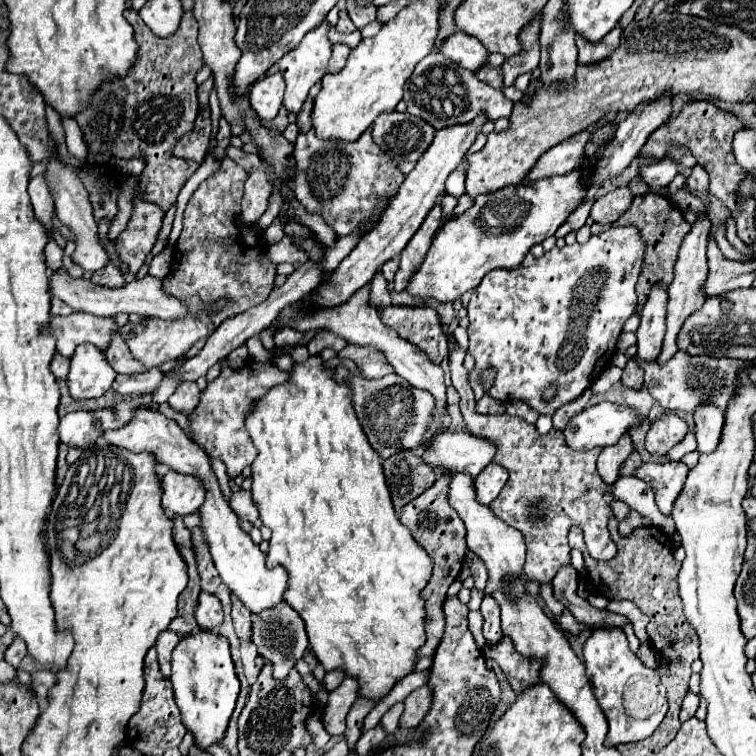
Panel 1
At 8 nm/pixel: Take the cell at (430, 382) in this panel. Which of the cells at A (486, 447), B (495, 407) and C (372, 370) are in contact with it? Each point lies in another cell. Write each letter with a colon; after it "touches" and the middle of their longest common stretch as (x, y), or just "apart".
A: touches (433, 438)
B: apart
C: touches (375, 351)

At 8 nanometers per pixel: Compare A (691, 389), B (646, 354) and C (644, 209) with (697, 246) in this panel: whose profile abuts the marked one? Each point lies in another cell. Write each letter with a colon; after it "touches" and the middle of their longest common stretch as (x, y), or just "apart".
A: touches (668, 359)
B: touches (666, 325)
C: touches (677, 258)

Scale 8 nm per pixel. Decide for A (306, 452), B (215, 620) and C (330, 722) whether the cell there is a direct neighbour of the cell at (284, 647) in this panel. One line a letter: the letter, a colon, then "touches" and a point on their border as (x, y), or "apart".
A: touches (301, 619)
B: apart
C: apart

